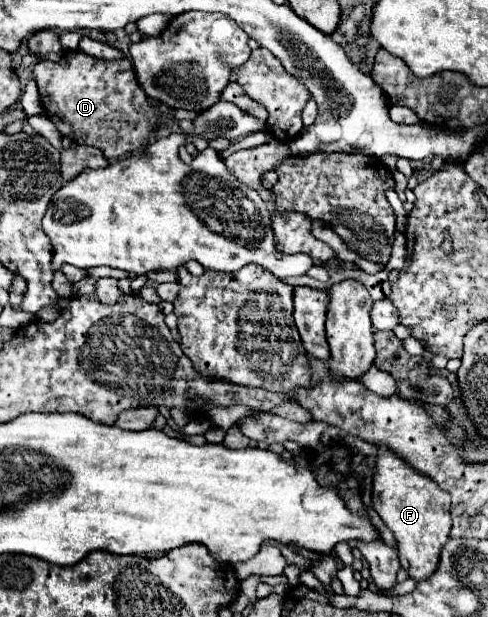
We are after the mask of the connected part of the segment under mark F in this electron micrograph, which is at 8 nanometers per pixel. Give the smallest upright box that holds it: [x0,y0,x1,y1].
[373,445,449,581]

